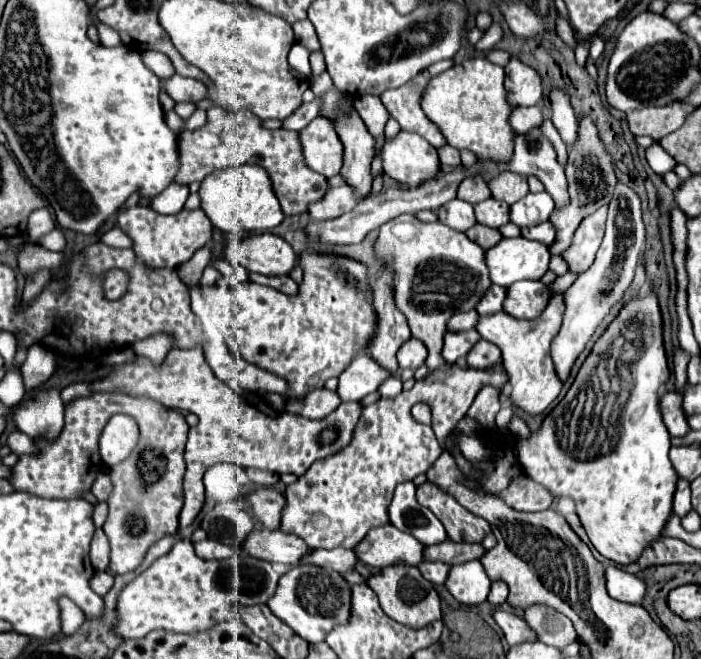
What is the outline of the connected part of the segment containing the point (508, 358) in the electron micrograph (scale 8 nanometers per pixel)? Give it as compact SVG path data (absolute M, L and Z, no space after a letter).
M565 293L557 295L557 299L551 299L549 307L533 321L513 319L511 315L505 315L505 311L479 319L477 325L479 335L495 343L503 353L503 365L509 373L511 383L511 401L527 413L545 411L561 391L557 371L553 371L553 359L549 355L549 347L561 327L563 305L565 305Z

